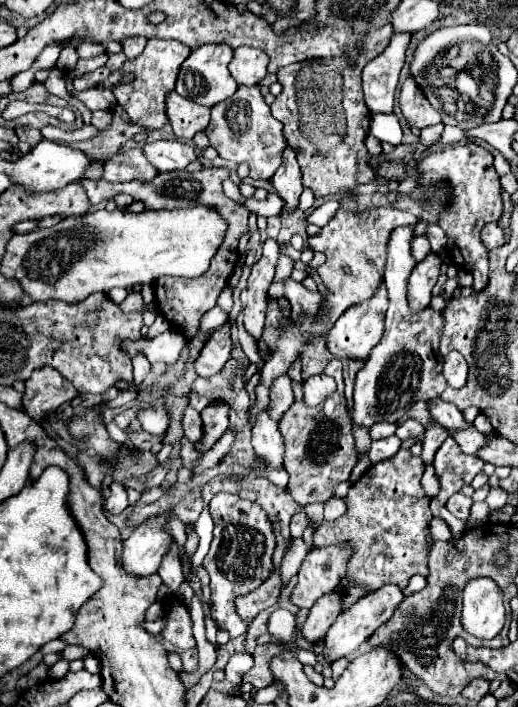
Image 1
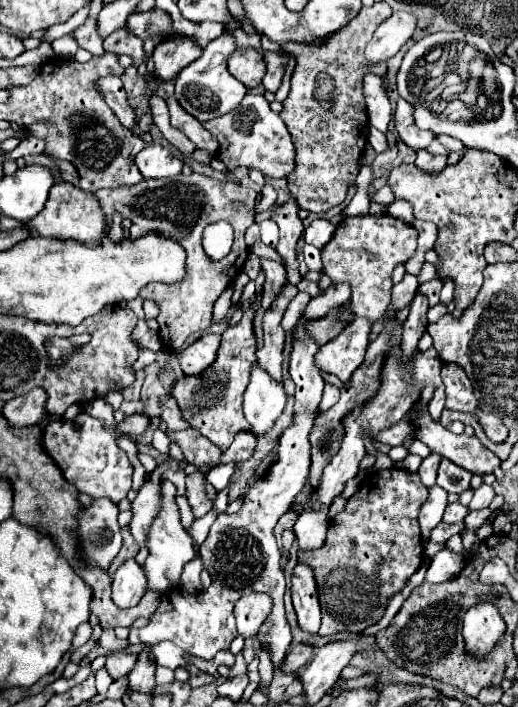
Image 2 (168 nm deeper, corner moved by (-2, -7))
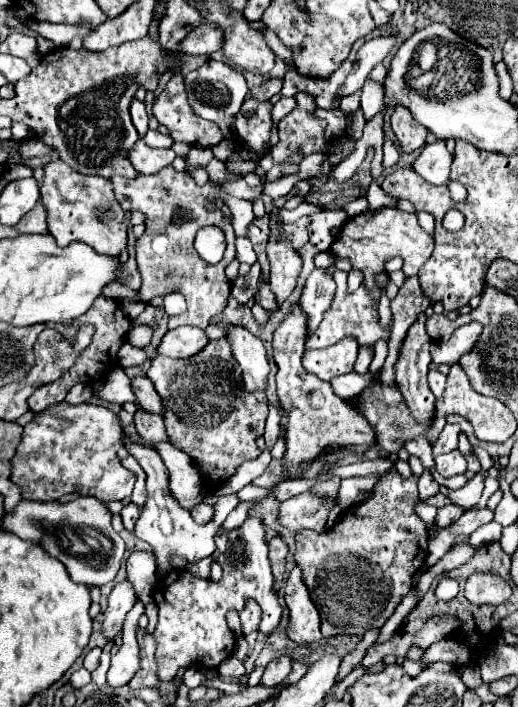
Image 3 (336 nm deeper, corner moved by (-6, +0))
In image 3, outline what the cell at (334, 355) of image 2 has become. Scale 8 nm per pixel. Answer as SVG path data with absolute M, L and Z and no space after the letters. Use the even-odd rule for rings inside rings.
M343 338L337 344L323 348L323 350L305 350L303 368L309 374L329 382L331 378L353 370L357 350L359 346L355 344L353 338Z

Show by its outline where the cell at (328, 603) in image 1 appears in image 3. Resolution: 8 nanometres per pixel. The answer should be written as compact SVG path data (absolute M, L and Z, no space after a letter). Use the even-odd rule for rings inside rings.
M281 656L281 658L267 664L267 668L265 668L263 676L261 676L261 686L267 686L267 688L277 686L287 678L289 672L291 672L291 658Z

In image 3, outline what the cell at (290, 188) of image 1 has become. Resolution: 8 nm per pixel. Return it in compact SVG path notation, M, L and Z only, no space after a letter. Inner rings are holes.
M271 220L271 240L267 244L267 258L271 264L269 284L277 304L281 306L295 290L301 272L301 256L285 238L281 224L275 220Z

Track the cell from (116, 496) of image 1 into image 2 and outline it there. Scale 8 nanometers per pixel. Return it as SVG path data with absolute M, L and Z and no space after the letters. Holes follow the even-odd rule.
M107 497L93 501L91 507L83 507L79 513L79 527L75 531L81 539L83 557L95 567L109 567L121 549L121 527L117 515L119 515L117 503L111 503L111 499Z

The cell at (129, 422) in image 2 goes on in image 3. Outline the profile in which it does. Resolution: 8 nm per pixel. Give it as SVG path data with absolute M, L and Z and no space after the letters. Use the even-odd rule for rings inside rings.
M59 402L41 414L35 414L35 418L23 428L21 442L15 450L15 456L11 458L11 480L21 486L21 496L25 500L57 500L59 496L77 492L81 496L95 496L103 502L109 500L123 500L131 496L135 476L125 470L117 458L117 450L123 446L123 426L115 412L103 406L93 404L77 404L71 406L67 402Z

